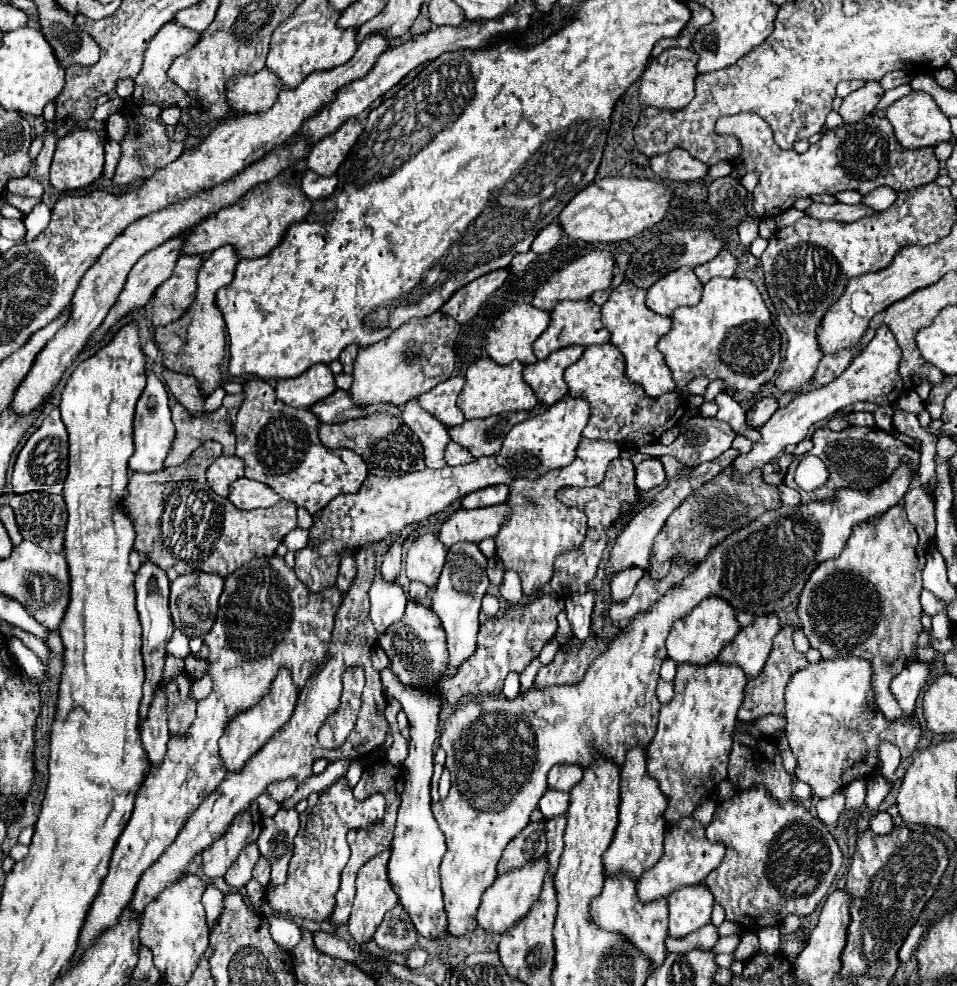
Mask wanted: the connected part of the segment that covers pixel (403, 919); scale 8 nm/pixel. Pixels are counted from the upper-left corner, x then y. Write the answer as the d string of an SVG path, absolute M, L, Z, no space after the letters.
M396 904L382 920L374 934L374 942L388 952L410 952L416 944L418 932L406 910Z

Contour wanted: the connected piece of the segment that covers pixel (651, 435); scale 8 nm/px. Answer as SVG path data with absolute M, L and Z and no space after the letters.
M612 344L588 346L578 362L566 368L564 380L572 398L582 398L590 404L590 420L582 432L584 438L602 438L618 442L622 450L636 450L644 444L658 442L662 432L670 430L686 412L684 398L678 392L668 392L658 398L648 394L626 378L624 356Z

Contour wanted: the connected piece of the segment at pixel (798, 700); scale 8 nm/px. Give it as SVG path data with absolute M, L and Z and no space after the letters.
M832 658L810 664L796 672L786 690L786 738L790 750L796 756L796 778L812 786L812 794L828 798L834 792L846 788L854 778L868 778L880 764L880 742L890 742L900 748L902 760L910 758L922 736L922 728L908 720L888 720L878 708L872 692L872 664L864 658Z

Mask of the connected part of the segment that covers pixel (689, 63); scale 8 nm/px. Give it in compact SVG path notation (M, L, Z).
M668 48L658 58L652 58L646 72L640 78L640 104L660 108L660 110L680 110L694 96L694 78L696 78L698 56L692 48Z

